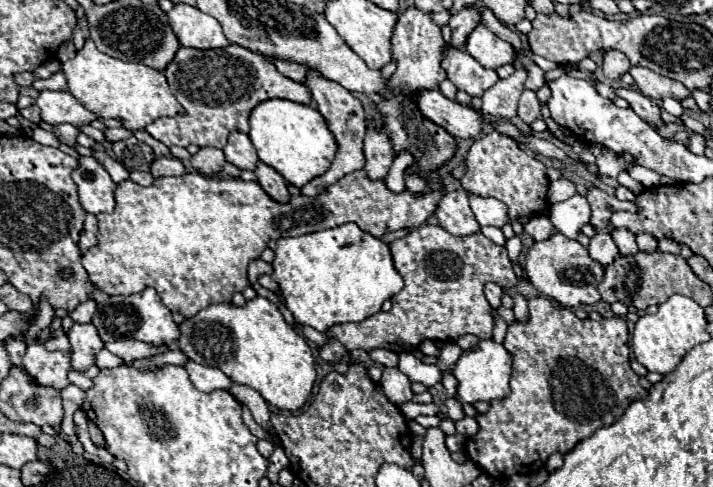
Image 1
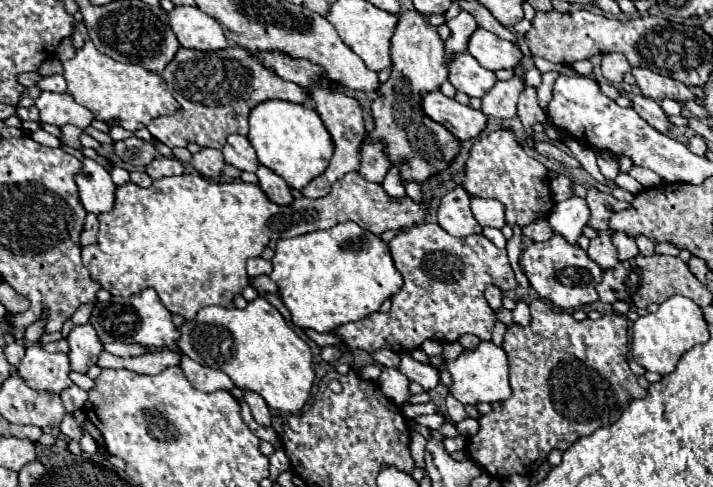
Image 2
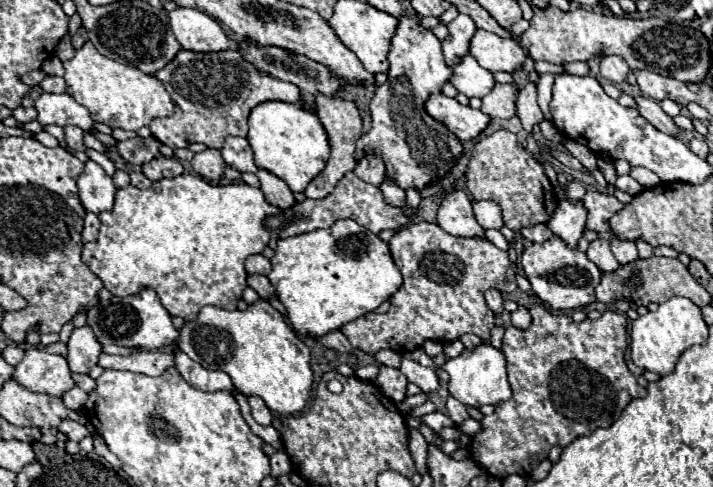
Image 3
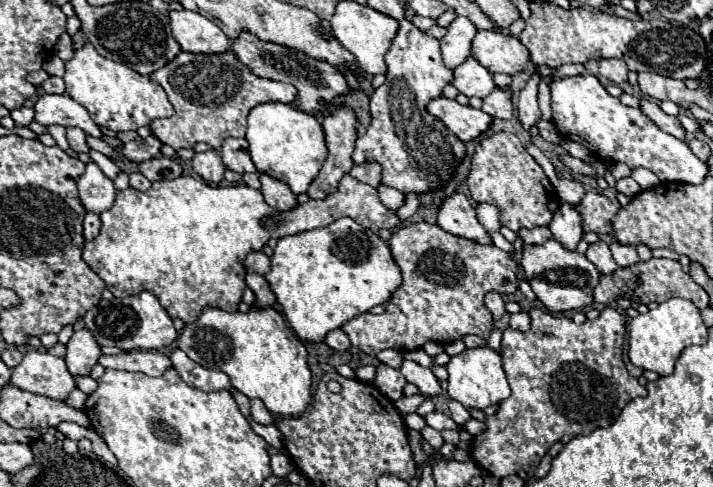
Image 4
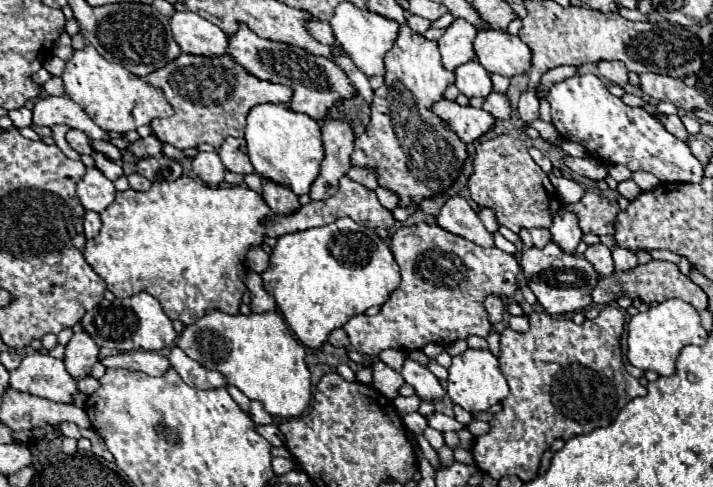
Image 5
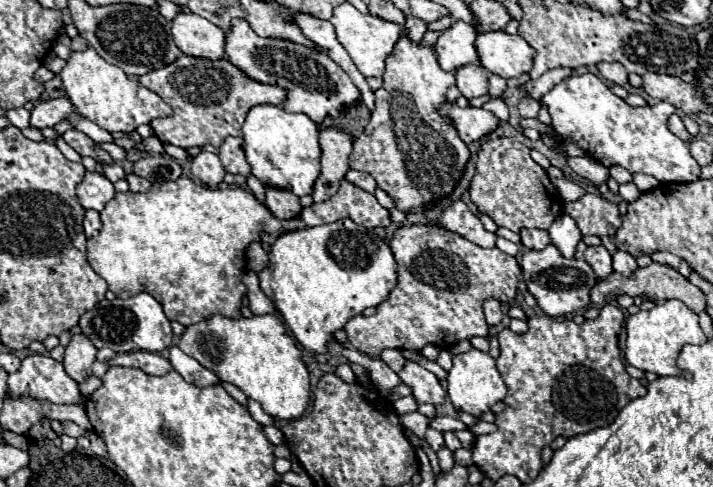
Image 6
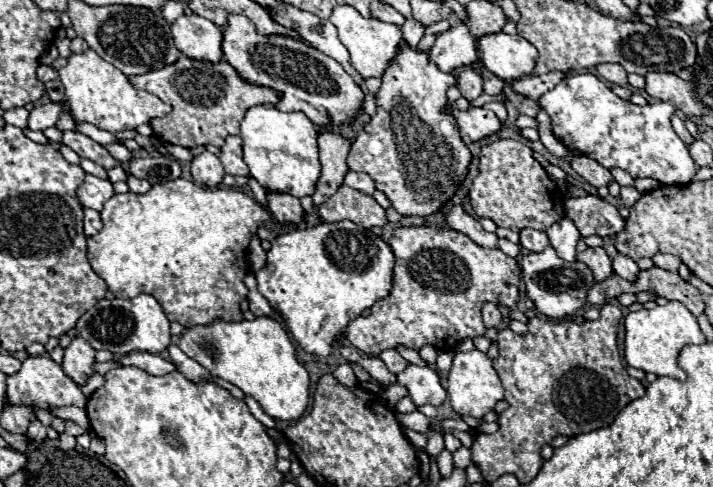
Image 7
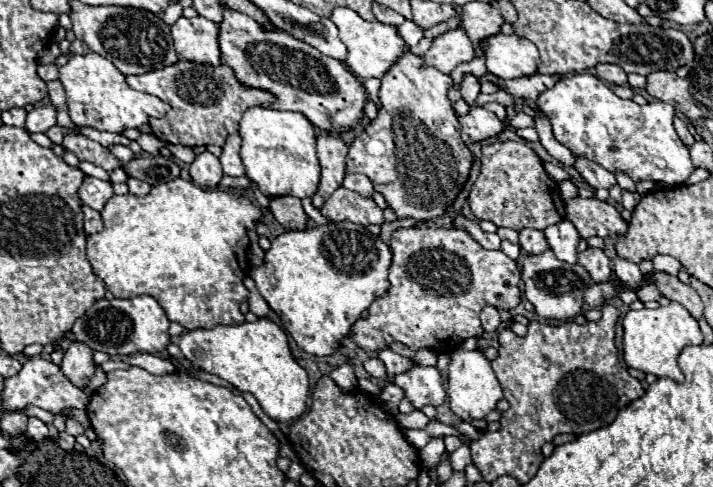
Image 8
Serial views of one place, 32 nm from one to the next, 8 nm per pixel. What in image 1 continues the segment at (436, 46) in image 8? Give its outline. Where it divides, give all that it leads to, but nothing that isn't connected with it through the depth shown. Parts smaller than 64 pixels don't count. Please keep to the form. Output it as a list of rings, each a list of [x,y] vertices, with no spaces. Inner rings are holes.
[[[462,8],[456,16],[452,16],[448,22],[448,26],[452,28],[452,38],[450,38],[448,46],[462,50],[466,44],[466,38],[476,28],[478,20],[480,20],[480,16],[478,16],[476,8]]]

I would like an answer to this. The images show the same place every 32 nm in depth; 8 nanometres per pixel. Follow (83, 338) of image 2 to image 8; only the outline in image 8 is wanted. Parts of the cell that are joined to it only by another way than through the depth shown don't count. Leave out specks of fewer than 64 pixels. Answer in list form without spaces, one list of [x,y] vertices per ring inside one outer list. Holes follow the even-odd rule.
[[[72,342],[68,352],[64,354],[60,370],[74,386],[86,388],[90,378],[94,376],[94,370],[96,370],[94,360],[92,360],[92,350],[86,344]]]

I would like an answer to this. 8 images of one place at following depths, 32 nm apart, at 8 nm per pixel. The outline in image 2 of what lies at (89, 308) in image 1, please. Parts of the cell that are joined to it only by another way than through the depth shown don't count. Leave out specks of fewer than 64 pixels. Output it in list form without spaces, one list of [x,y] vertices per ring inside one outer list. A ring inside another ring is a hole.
[[[84,304],[80,306],[80,308],[78,308],[78,310],[76,310],[76,312],[72,315],[71,320],[75,325],[87,324],[94,306],[94,304]]]

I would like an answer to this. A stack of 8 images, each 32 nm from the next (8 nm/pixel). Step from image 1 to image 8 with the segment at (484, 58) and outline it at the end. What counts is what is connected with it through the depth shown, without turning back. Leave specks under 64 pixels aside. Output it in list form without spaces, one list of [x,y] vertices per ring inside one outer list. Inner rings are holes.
[[[496,34],[484,42],[486,68],[498,78],[522,78],[536,74],[540,66],[538,48],[516,34]]]

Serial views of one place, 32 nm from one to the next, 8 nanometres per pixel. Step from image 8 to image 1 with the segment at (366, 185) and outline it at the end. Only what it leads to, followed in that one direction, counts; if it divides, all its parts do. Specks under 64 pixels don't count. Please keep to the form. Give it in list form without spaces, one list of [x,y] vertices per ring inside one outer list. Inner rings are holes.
[[[376,126],[368,128],[366,138],[364,138],[364,168],[366,176],[370,180],[384,180],[392,166],[394,154],[392,154],[392,144],[386,134],[382,134]]]

